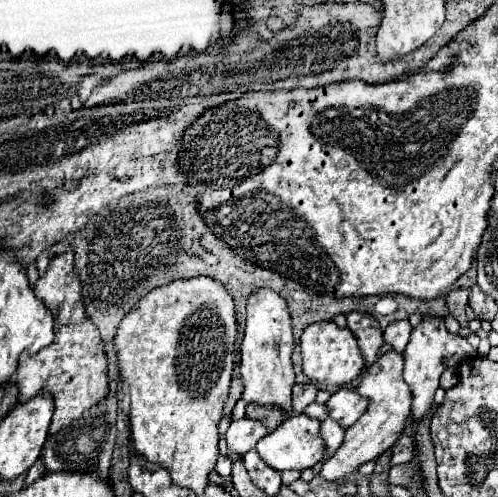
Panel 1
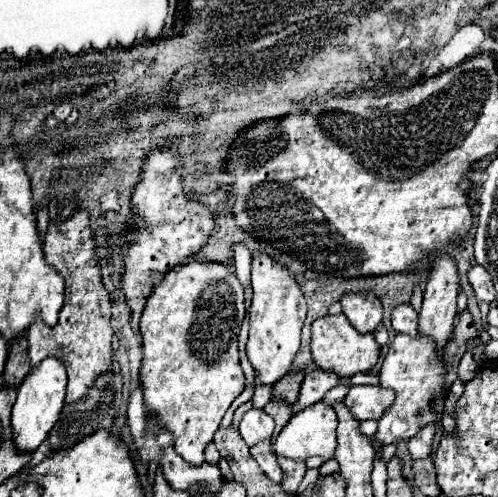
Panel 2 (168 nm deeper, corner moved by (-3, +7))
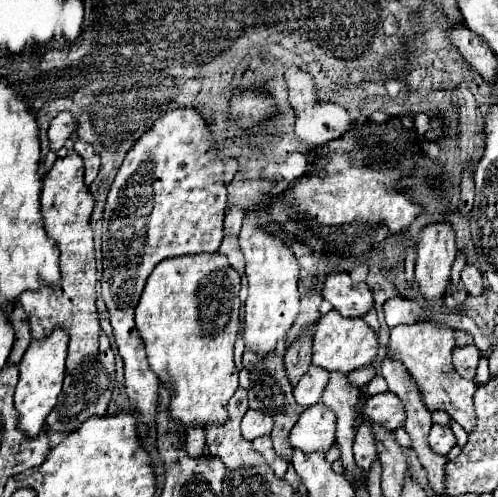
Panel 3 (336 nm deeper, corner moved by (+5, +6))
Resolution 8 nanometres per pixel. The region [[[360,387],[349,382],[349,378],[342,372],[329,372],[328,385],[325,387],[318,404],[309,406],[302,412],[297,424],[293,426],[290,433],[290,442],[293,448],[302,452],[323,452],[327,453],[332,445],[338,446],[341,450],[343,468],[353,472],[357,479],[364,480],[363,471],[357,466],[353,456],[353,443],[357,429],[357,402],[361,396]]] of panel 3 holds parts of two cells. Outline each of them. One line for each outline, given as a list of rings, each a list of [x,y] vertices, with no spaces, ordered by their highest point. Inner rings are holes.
[[[329,372],[328,385],[321,397],[322,404],[333,410],[337,416],[336,443],[341,450],[343,468],[353,472],[357,479],[364,480],[363,471],[357,466],[353,456],[353,443],[357,429],[357,402],[361,396],[360,387],[349,382],[342,372]]]
[[[322,401],[309,406],[302,412],[290,433],[293,448],[302,452],[327,453],[336,443],[337,416]]]

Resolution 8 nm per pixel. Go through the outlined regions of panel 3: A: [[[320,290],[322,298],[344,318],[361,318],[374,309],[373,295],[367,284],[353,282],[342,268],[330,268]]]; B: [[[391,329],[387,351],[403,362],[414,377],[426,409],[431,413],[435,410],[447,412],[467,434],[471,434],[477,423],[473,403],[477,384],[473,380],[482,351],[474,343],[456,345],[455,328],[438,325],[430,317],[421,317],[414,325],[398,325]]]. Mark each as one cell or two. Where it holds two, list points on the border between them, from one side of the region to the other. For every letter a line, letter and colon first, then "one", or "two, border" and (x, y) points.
A: one
B: two, border (456, 345), (451, 350), (453, 369), (461, 377), (472, 381)

